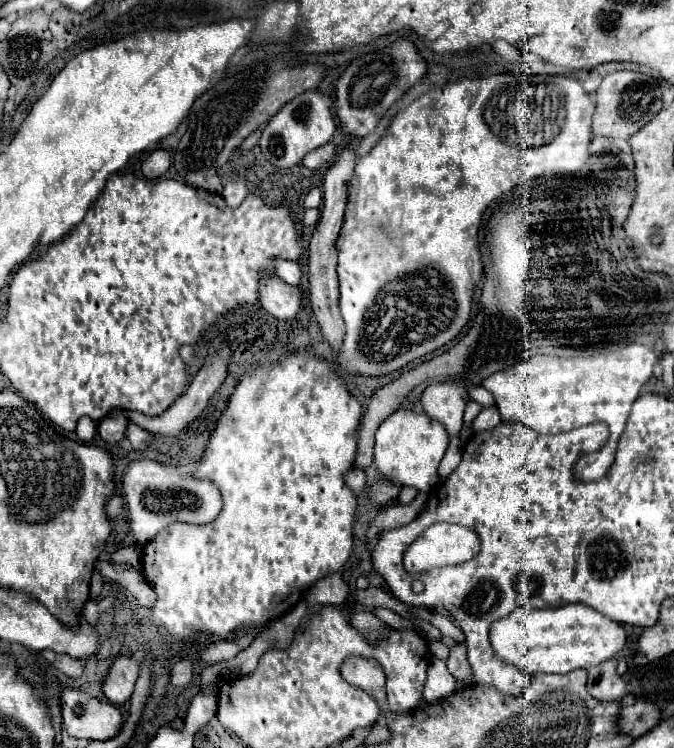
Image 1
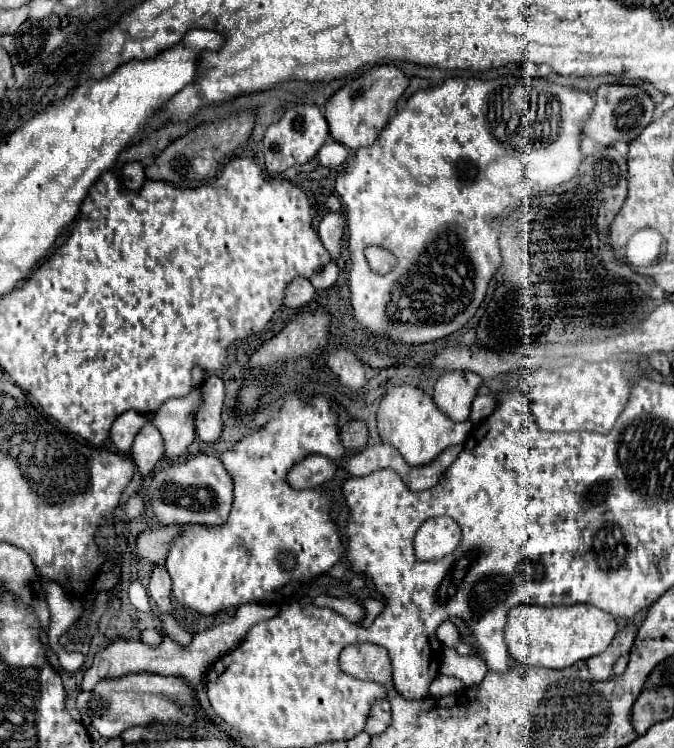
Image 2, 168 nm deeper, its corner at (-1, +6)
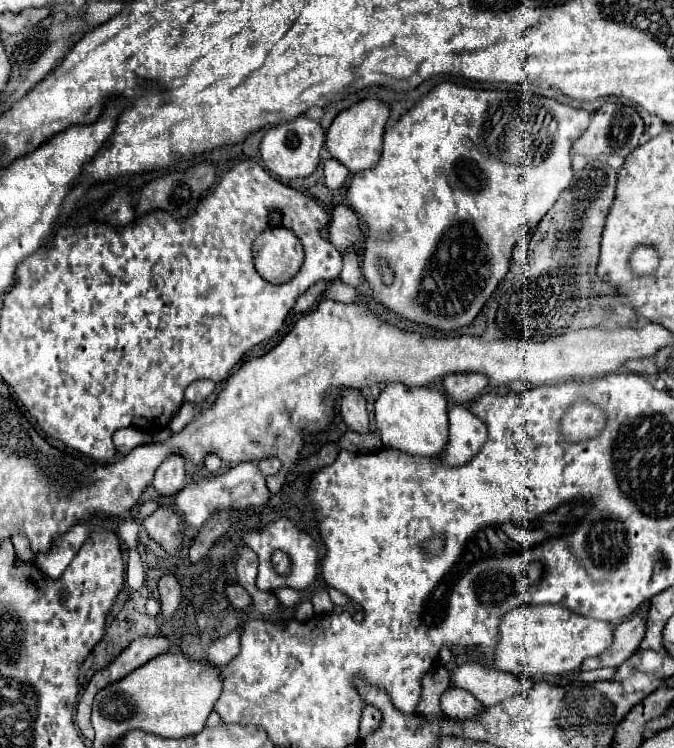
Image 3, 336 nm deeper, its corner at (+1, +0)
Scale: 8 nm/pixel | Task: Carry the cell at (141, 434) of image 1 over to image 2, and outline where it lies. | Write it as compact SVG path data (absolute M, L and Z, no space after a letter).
M146 423L136 435L132 445L132 457L140 469L142 487L146 487L146 481L150 479L150 475L154 475L156 463L162 459L162 451L164 447L162 447L160 431L152 423Z

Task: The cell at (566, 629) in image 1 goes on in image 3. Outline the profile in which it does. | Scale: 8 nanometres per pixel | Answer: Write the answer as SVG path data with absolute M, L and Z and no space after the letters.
M518 605L500 621L500 643L494 667L514 675L564 675L578 671L586 657L604 653L612 645L612 625L582 617L560 605Z

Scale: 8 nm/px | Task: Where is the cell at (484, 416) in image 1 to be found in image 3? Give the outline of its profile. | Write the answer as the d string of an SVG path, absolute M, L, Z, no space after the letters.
M402 383L386 385L376 399L374 421L384 447L416 457L438 457L448 443L448 405L446 397L436 389L406 387Z

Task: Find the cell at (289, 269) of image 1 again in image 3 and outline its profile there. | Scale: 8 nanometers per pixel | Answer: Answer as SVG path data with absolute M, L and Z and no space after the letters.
M340 279L330 281L326 291L324 291L324 295L328 299L336 299L336 301L342 301L342 303L354 303L358 299L358 291L354 287L350 287L350 285L346 285Z

